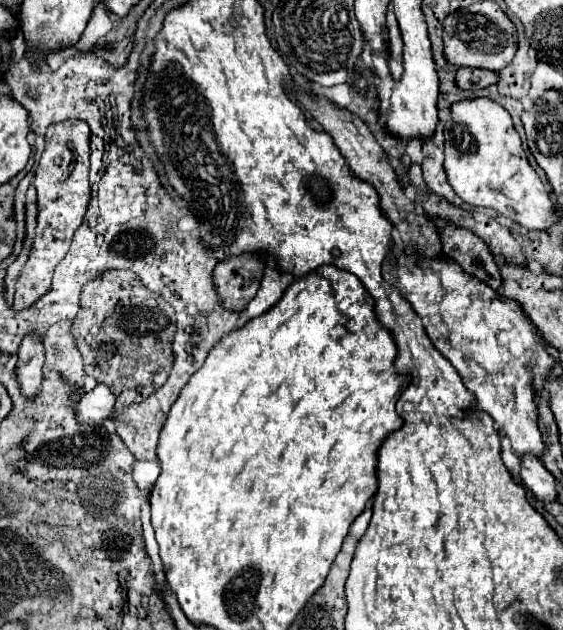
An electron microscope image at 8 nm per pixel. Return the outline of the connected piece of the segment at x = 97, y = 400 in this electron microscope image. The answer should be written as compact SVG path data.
M97 385L93 391L83 391L77 389L79 397L79 411L77 411L77 419L85 425L91 427L101 427L107 419L115 417L115 395L105 387L105 385Z

